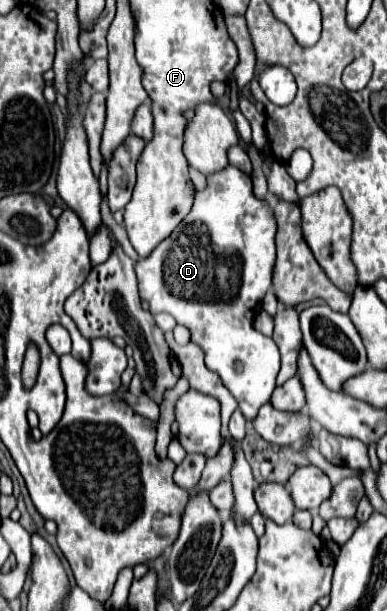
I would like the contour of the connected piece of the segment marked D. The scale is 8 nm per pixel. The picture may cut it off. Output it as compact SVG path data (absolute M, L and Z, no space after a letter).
M235 167L207 175L207 187L195 191L189 215L149 257L135 263L141 301L149 303L153 315L169 313L191 331L191 341L205 351L205 365L219 373L247 421L269 401L279 373L275 341L253 329L253 315L271 287L273 265L273 211L253 195L251 177Z

